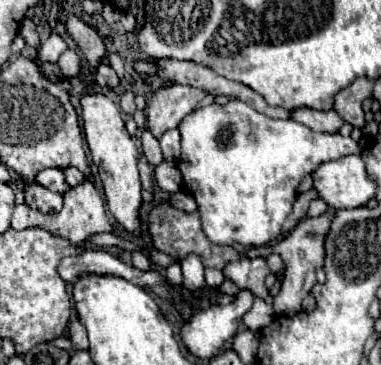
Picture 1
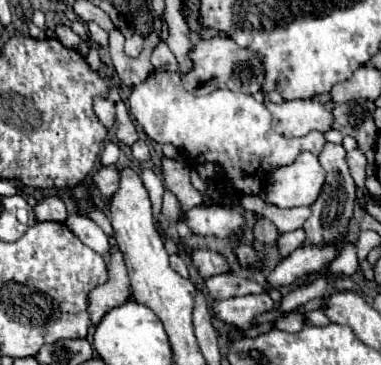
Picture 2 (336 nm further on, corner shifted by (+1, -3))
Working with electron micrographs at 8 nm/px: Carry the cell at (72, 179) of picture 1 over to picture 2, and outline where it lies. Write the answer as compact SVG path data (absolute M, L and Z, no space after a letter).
M109 165L109 167L101 167L95 175L93 175L93 181L95 185L101 189L101 193L105 197L111 197L117 187L119 187L119 171L115 169L115 165Z

